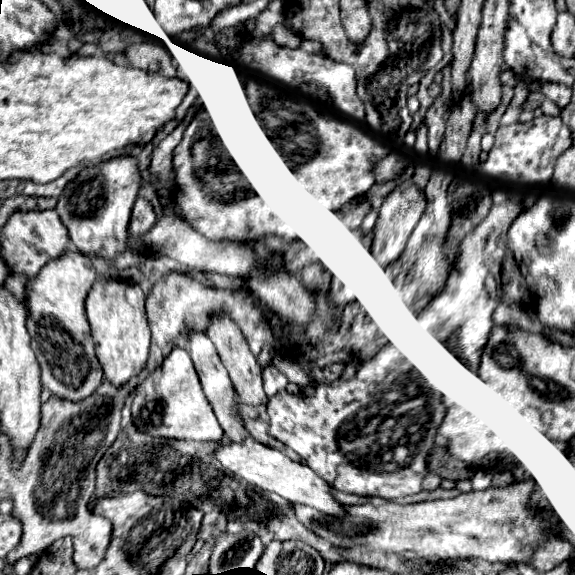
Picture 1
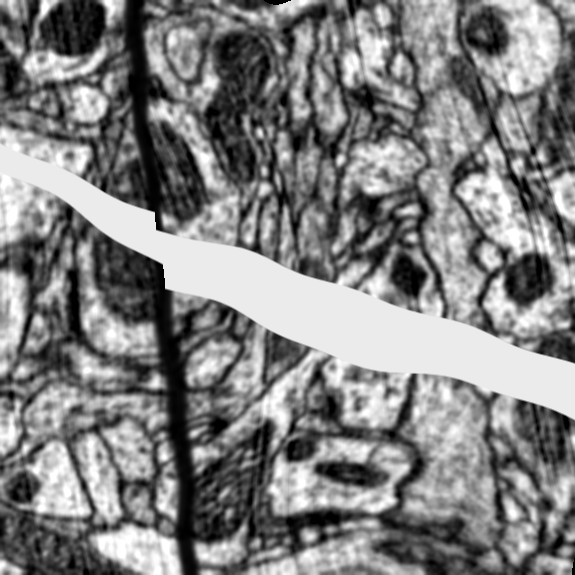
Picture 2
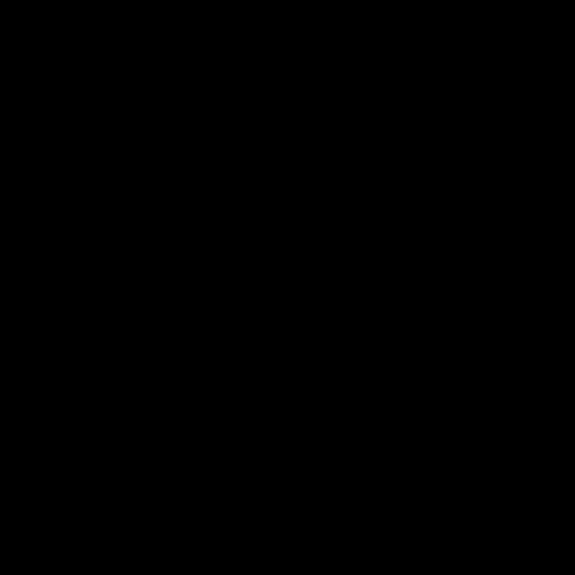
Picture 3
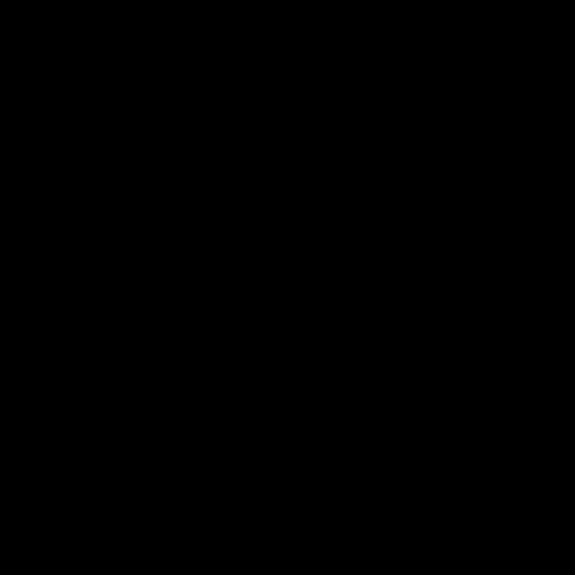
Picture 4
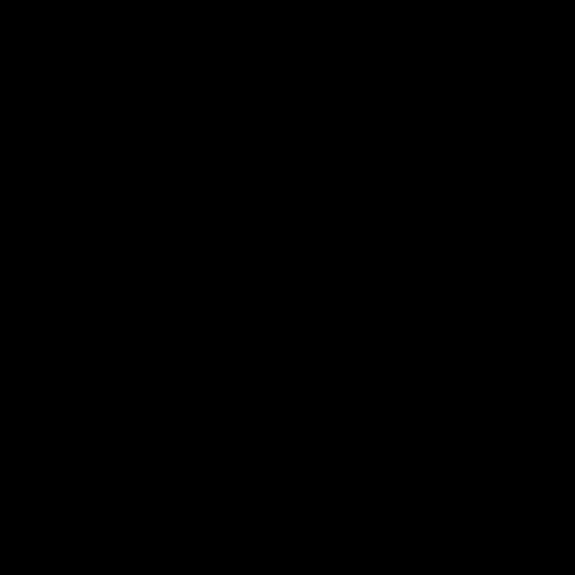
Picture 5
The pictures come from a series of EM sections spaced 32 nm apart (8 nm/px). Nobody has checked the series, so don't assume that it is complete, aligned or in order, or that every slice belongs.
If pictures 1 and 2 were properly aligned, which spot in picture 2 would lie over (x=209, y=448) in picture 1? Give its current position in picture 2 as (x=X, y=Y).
(x=75, y=527)

